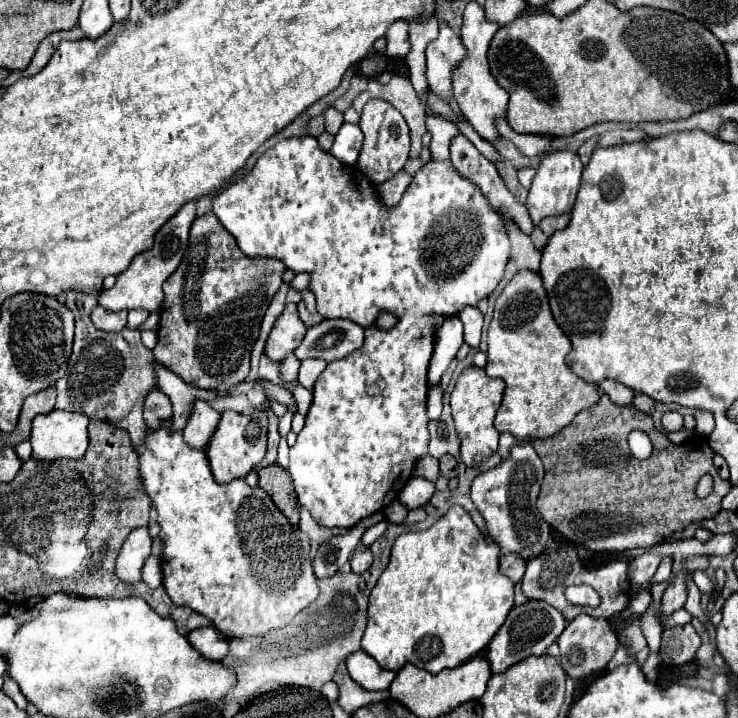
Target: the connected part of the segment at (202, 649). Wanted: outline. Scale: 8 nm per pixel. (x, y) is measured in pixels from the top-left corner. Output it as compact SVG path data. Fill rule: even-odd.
M212 626L208 628L196 628L188 634L190 644L208 660L222 660L224 654L228 652L228 644L220 640L216 630Z

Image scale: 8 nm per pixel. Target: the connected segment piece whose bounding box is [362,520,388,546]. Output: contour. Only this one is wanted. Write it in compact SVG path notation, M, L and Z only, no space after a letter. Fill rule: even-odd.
M384 520L384 528L382 528L382 524L374 524L372 528L366 530L366 534L362 536L362 542L364 542L366 546L370 546L372 542L376 542L376 540L386 532L386 528L388 528L388 520Z

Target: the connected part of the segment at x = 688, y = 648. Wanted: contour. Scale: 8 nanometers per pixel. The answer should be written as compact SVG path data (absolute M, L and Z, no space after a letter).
M692 624L672 626L662 632L662 660L664 664L686 664L694 658L696 650L700 648L700 636Z

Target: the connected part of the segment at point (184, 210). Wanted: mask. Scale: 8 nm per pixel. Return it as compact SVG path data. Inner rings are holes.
M190 200L190 204L184 204L178 214L174 214L156 234L154 246L138 256L134 256L134 260L130 262L130 268L126 268L122 274L118 274L116 284L110 290L102 290L98 304L104 306L106 310L118 312L118 310L134 310L134 308L144 308L148 312L158 312L164 300L162 294L162 284L166 282L166 278L178 268L178 264L182 262L182 256L186 252L188 246L188 232L190 226L196 218L196 200Z

